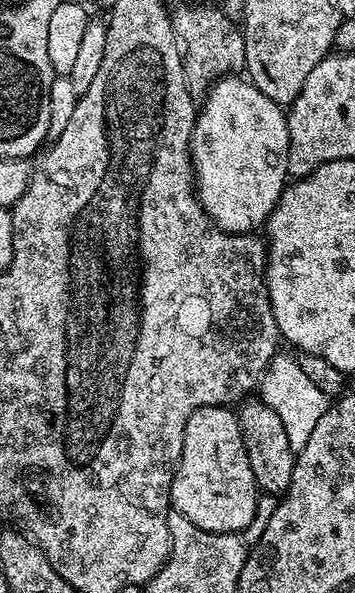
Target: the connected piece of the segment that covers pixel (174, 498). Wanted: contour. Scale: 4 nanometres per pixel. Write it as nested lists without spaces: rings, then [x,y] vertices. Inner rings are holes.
[[[208,405],[195,411],[185,423],[185,430],[183,431],[183,445],[181,447],[181,457],[178,458],[176,466],[173,471],[173,481],[169,484],[169,499],[172,508],[178,513],[182,513],[185,518],[195,527],[199,527],[208,533],[235,533],[240,534],[247,526],[253,522],[257,517],[257,499],[259,490],[257,487],[257,480],[255,475],[251,475],[251,463],[247,459],[247,451],[243,443],[243,435],[241,434],[241,423],[236,412],[233,413],[229,407],[225,405]]]

